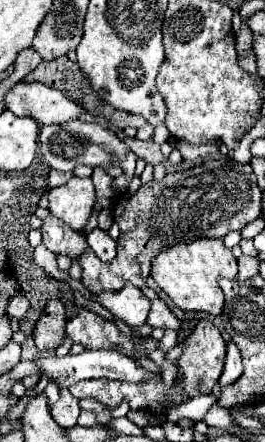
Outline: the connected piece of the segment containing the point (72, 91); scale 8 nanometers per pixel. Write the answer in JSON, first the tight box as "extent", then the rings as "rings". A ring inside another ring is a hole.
{"extent":[25,56,145,130],"rings":[[[67,56],[55,58],[55,60],[51,60],[51,62],[41,62],[35,70],[31,70],[31,72],[27,74],[25,82],[41,82],[41,84],[47,84],[47,86],[51,86],[51,88],[61,90],[69,100],[79,102],[79,104],[81,104],[89,114],[95,114],[95,116],[103,116],[103,118],[107,118],[115,128],[121,128],[121,130],[123,130],[123,128],[127,128],[127,126],[135,126],[135,128],[139,128],[139,126],[143,126],[143,124],[145,124],[145,120],[143,120],[141,116],[127,114],[127,112],[119,112],[119,110],[111,108],[105,100],[101,100],[101,98],[99,98],[99,94],[91,88],[91,84],[89,84],[87,76],[81,72],[79,64],[77,64],[77,62],[73,62],[73,60],[69,60]]]}

